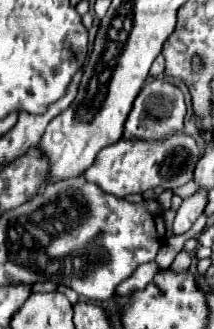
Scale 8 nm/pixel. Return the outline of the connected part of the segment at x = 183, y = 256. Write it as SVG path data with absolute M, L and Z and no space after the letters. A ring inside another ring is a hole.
M180 251L180 253L176 255L176 259L172 261L172 265L168 267L168 271L174 271L174 273L188 271L190 263L192 263L192 257L190 257L190 253L188 253L188 251Z

